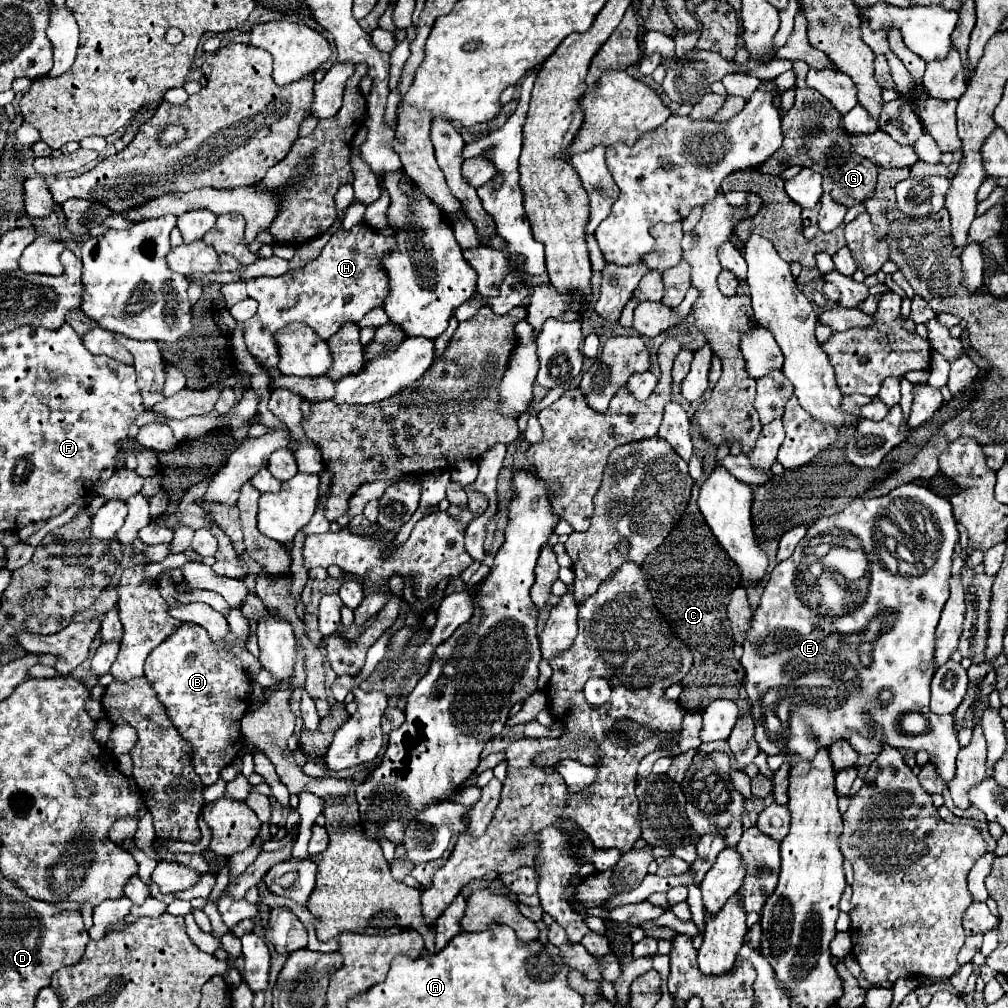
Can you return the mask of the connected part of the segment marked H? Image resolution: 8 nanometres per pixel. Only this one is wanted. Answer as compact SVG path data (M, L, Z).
M366 223L342 229L330 237L322 253L302 269L290 271L280 277L258 277L248 281L248 295L258 301L254 317L244 321L244 339L248 351L264 363L266 369L278 365L280 353L274 335L290 323L304 323L312 327L320 339L330 339L340 325L358 323L368 311L382 307L388 293L388 275L382 259L396 247L396 239L376 233Z

